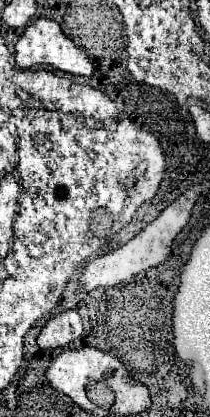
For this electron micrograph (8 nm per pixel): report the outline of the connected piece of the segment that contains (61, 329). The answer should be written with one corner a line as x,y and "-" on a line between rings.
75,310
63,311
55,319
51,319
39,333
37,343
41,349
66,347
81,337
83,324
80,315

